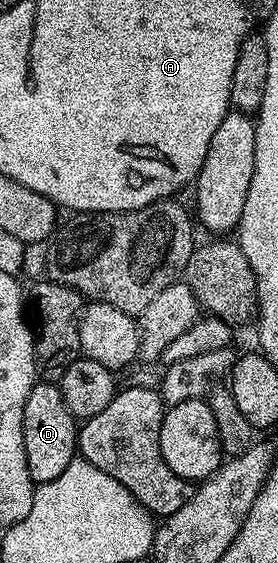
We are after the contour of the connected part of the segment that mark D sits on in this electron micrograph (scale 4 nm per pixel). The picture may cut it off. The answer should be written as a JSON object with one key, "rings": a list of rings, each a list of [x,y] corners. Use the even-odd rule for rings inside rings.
{"rings":[[[40,381],[30,389],[24,410],[24,448],[26,465],[33,484],[54,481],[78,455],[78,420],[66,409],[59,386],[52,381]]]}

